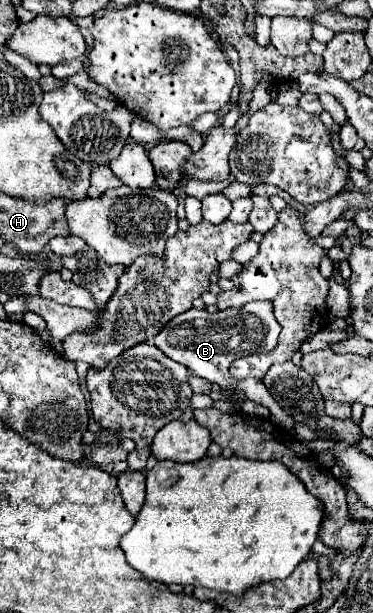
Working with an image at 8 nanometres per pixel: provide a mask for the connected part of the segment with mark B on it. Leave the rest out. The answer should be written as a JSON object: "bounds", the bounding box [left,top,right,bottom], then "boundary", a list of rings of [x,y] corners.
{"bounds":[154,302,280,406],"boundary":[[[248,302],[240,308],[228,308],[228,310],[218,310],[218,312],[208,312],[208,310],[188,310],[184,314],[178,314],[164,326],[160,334],[154,338],[154,346],[160,348],[168,358],[176,360],[178,364],[184,364],[192,374],[206,378],[208,382],[216,382],[218,386],[240,390],[248,394],[248,400],[266,406],[272,406],[272,396],[266,390],[262,380],[256,378],[246,378],[238,380],[228,374],[228,366],[248,354],[258,354],[258,352],[270,352],[280,334],[280,324],[272,316],[272,304],[270,302]]]}

